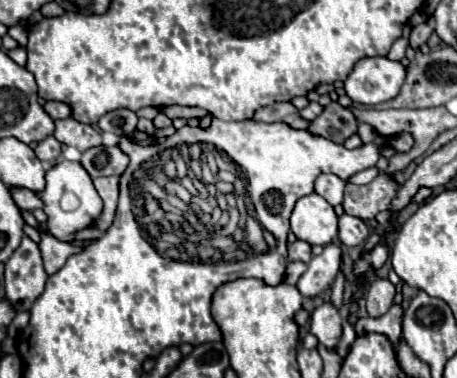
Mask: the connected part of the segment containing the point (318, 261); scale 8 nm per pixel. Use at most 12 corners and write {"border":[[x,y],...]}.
{"border":[[326,244],[308,262],[296,288],[318,296],[340,270],[340,246]]}

